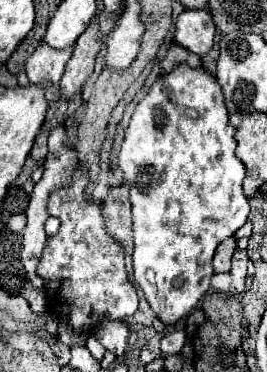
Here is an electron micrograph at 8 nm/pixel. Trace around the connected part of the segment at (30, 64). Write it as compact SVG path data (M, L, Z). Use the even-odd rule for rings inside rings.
M41 44L27 60L25 72L27 72L29 80L31 80L31 84L45 86L45 98L49 100L49 104L55 104L61 98L59 80L65 72L65 64L69 62L71 54L73 54L71 48L55 50L47 44Z

